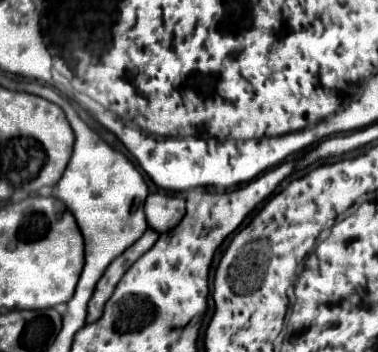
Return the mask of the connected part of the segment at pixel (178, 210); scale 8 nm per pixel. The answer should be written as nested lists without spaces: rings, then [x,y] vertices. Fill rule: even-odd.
[[[152,193],[146,199],[146,219],[148,227],[158,233],[170,231],[184,217],[184,197],[170,193]]]

